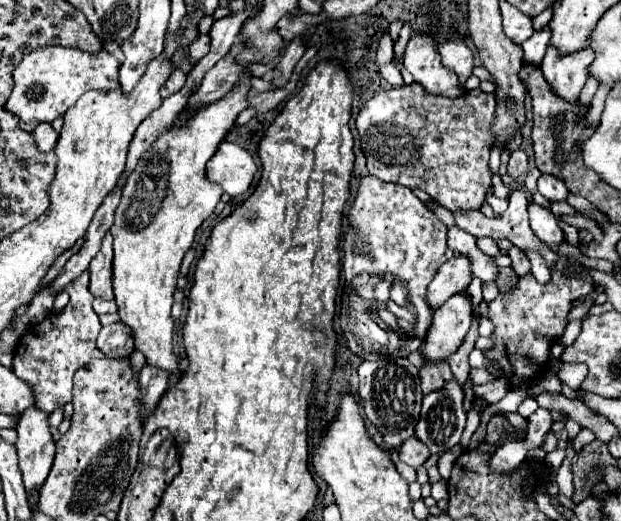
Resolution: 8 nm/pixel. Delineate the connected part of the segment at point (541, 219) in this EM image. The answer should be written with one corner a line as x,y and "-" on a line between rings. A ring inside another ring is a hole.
529,201
529,219
531,219
531,229
535,231
535,235
539,235
539,239
543,239
547,245
565,243
563,229
557,225
557,217
553,217
549,209

